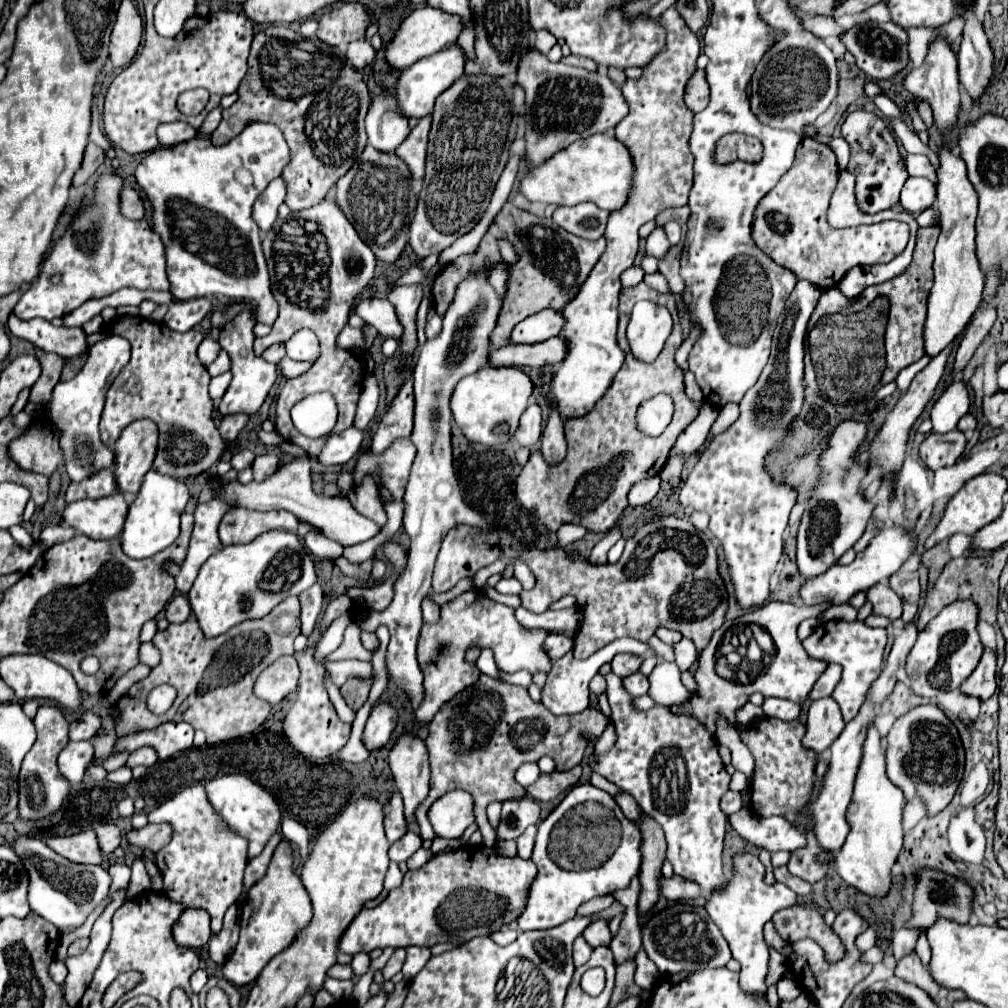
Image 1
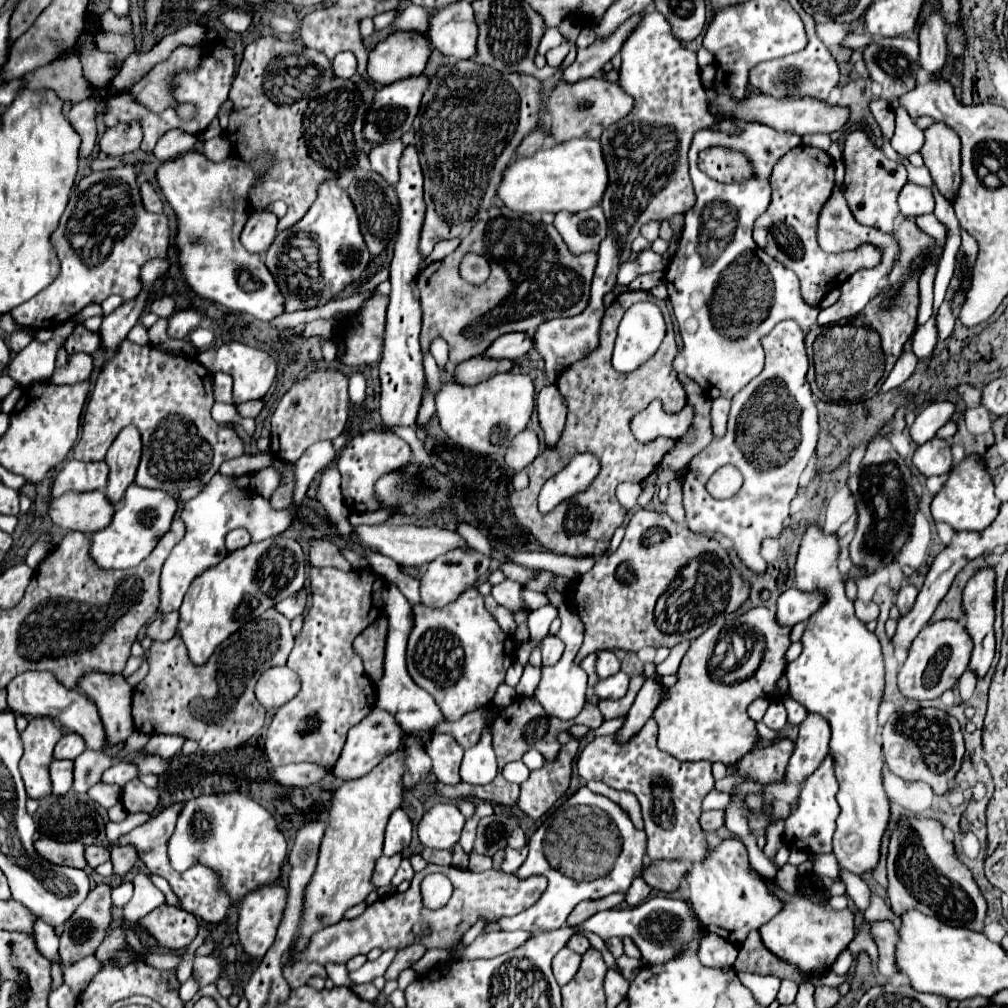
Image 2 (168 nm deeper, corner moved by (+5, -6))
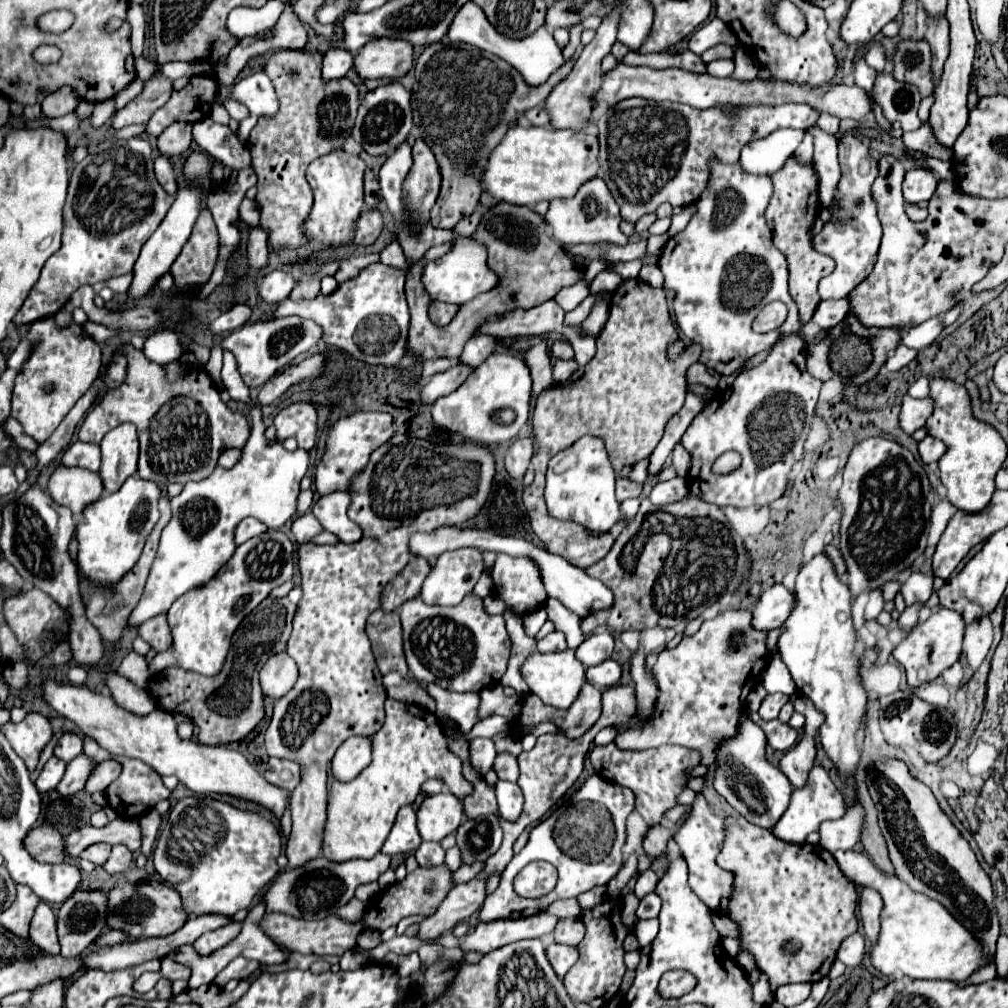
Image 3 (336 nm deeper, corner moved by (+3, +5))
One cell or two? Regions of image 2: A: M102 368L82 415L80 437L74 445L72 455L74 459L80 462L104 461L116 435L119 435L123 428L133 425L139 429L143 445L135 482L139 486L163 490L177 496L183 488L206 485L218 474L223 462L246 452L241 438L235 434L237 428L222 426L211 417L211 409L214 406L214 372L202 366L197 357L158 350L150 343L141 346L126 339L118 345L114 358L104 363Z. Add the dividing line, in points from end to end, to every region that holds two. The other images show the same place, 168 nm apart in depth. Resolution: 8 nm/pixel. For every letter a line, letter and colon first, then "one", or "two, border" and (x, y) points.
A: one

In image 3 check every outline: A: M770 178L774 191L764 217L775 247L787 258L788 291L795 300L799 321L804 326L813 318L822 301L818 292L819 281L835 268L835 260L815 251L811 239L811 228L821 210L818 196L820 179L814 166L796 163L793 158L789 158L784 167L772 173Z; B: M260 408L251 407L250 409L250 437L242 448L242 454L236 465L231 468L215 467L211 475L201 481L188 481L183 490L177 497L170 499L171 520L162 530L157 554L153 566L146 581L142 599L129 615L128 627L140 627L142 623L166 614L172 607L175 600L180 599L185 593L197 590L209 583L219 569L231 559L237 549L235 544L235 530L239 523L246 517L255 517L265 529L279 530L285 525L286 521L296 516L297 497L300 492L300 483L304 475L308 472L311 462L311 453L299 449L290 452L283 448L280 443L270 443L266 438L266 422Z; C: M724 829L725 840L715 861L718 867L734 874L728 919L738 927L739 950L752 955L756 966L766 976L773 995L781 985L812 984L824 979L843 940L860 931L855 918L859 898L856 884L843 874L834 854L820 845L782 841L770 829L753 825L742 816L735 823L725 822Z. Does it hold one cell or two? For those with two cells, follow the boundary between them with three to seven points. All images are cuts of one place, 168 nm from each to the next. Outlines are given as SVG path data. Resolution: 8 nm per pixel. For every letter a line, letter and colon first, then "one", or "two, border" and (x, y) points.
A: one
B: one
C: one

